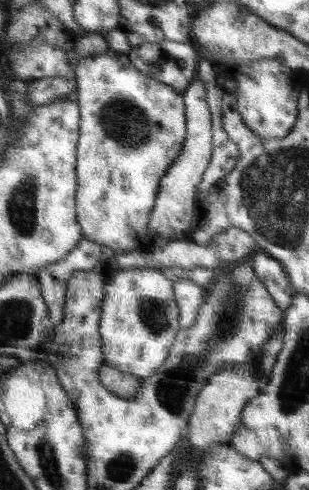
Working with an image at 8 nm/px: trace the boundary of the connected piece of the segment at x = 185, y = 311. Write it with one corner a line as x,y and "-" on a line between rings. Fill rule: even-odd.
184,278
174,282
173,289
178,305
180,329
191,327
196,322
199,308
203,305
207,288

